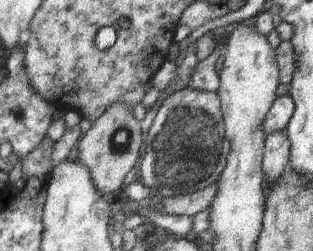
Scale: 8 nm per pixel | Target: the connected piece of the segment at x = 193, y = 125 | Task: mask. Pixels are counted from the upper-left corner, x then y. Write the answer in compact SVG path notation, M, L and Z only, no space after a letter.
M184 88L167 97L147 132L148 140L144 146L144 156L139 161L140 182L153 189L162 198L186 195L200 191L216 183L223 173L226 159L231 153L231 141L224 135L224 119L220 112L217 92L197 91Z

